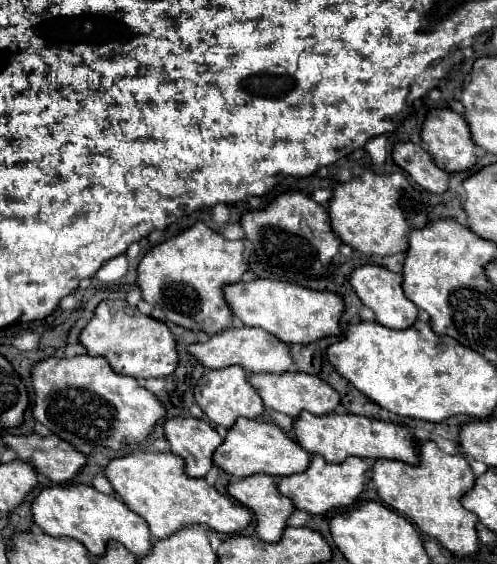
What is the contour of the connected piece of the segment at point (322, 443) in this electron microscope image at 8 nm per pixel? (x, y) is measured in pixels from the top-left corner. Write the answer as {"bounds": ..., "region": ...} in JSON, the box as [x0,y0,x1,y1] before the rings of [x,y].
{"bounds":[293,412,417,464],"region":[[[301,412],[293,420],[293,434],[307,454],[321,454],[327,462],[341,462],[349,456],[359,456],[367,460],[395,458],[409,464],[417,464],[415,438],[405,428],[375,418],[365,418],[357,414],[335,414],[335,412],[315,416],[309,412]]]}

